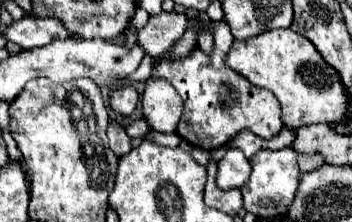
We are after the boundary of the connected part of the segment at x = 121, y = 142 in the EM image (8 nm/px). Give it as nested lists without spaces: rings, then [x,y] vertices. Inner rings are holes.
[[[110,122],[108,140],[110,140],[110,148],[112,148],[112,152],[116,152],[116,156],[124,156],[124,154],[128,154],[128,152],[132,150],[130,138],[126,136],[124,128],[118,126],[118,124],[112,124],[112,122]]]

